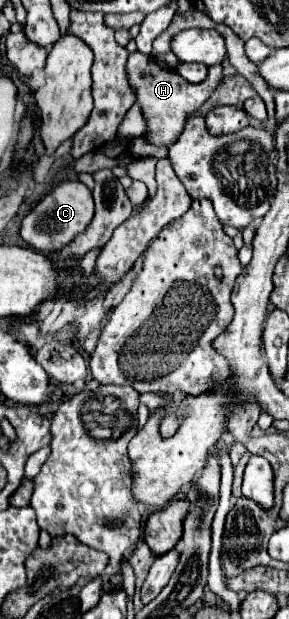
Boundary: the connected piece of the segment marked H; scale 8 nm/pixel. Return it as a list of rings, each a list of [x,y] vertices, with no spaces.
[[[141,52],[129,54],[127,72],[129,72],[129,82],[135,88],[137,102],[143,106],[143,116],[145,116],[147,126],[149,126],[147,140],[151,144],[155,144],[155,146],[173,144],[177,140],[177,136],[181,134],[187,116],[191,112],[195,112],[213,94],[219,80],[223,78],[221,66],[211,66],[209,74],[207,74],[207,78],[203,82],[191,84],[185,78],[181,78],[175,70],[161,70],[159,64],[151,56],[145,56]]]

